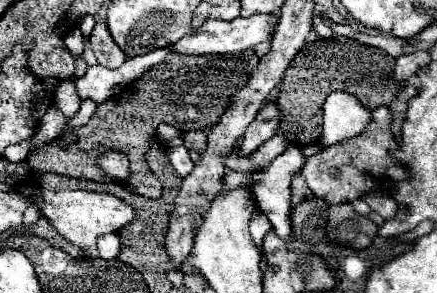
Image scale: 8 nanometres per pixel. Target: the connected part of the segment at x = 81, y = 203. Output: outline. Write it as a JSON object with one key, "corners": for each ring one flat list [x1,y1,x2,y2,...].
{"corners":[[32,183,32,187,38,189,36,205,38,205,40,213,52,223,52,227,58,233,62,233,66,239,70,239,80,249,88,251,86,257,92,257,92,259,98,257,96,239,100,235,118,231,120,227,130,223,130,219,134,219,132,207,108,193,92,193,92,191,58,191,58,193,54,193,54,191,40,189,36,183]]}

